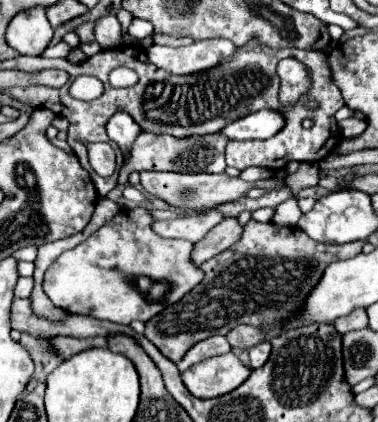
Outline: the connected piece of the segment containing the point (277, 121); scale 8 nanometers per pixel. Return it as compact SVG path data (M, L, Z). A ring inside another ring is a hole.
M260 110L252 116L240 118L228 124L222 132L232 140L256 140L256 138L272 138L284 128L284 116L276 110Z

